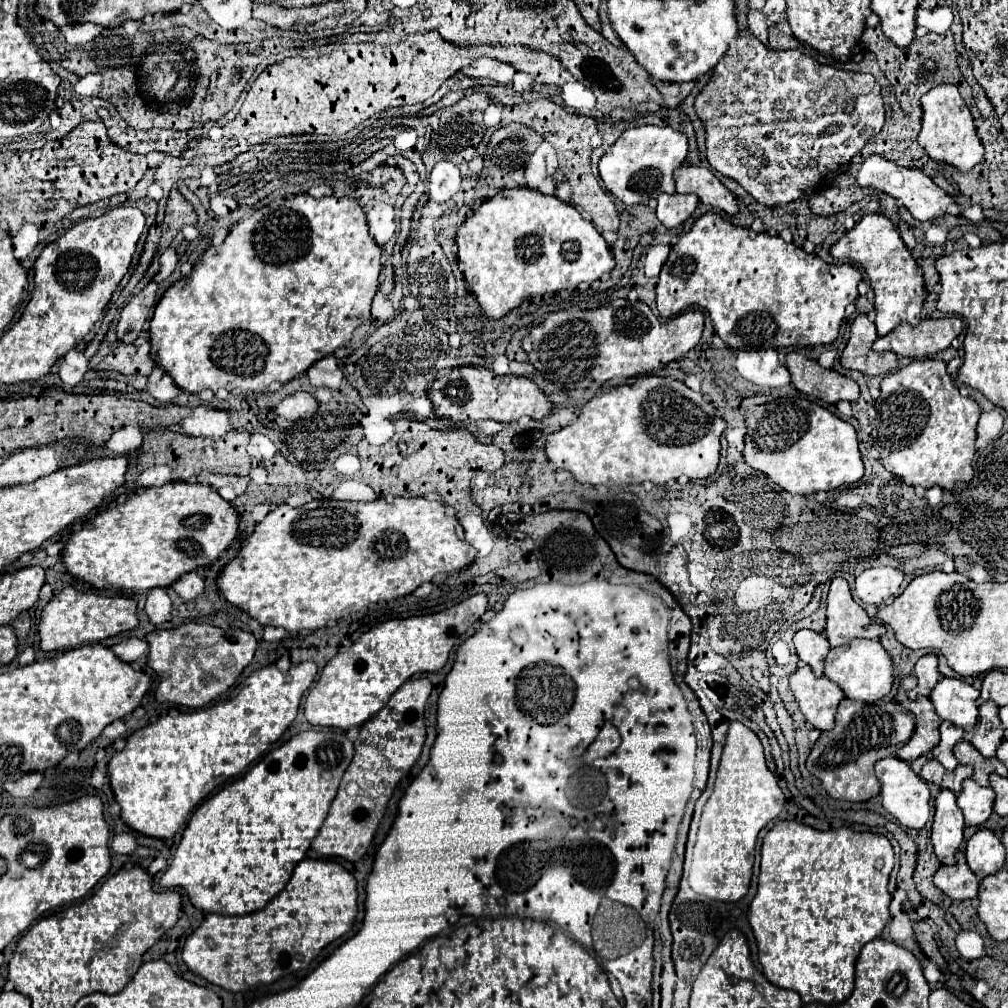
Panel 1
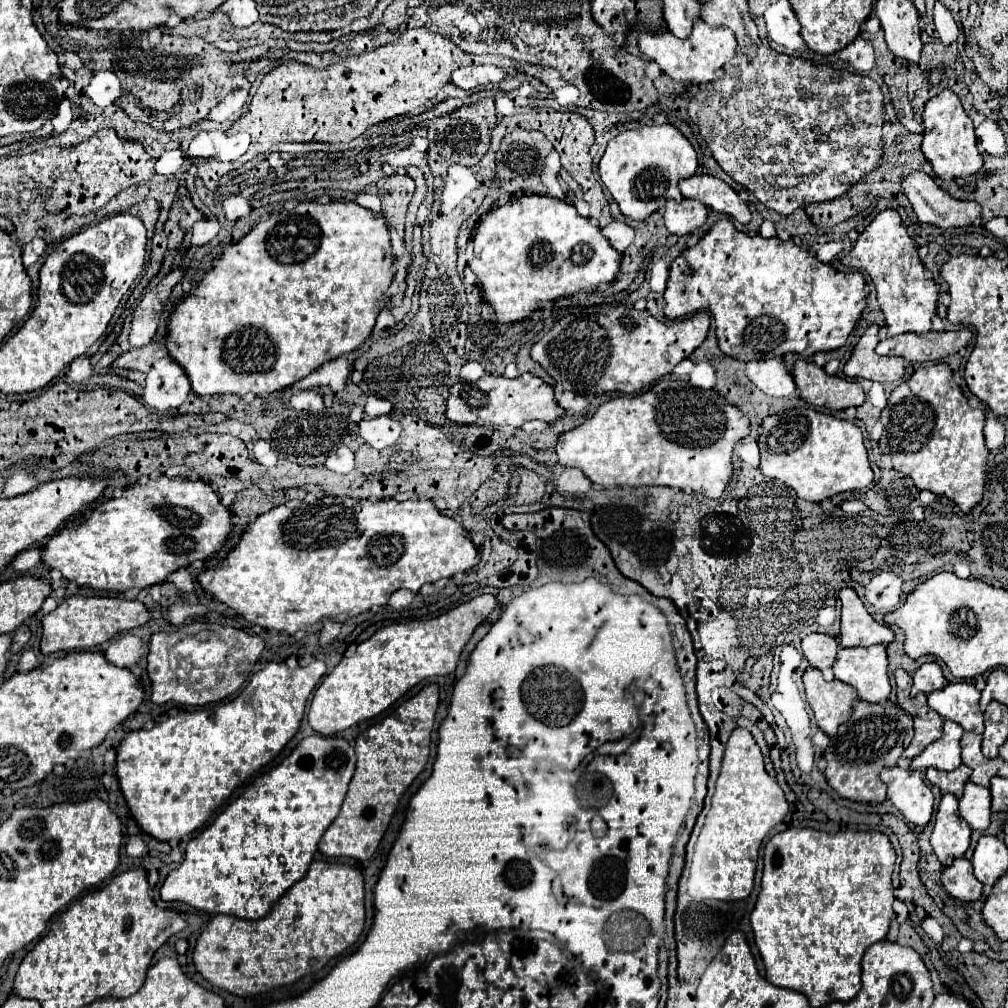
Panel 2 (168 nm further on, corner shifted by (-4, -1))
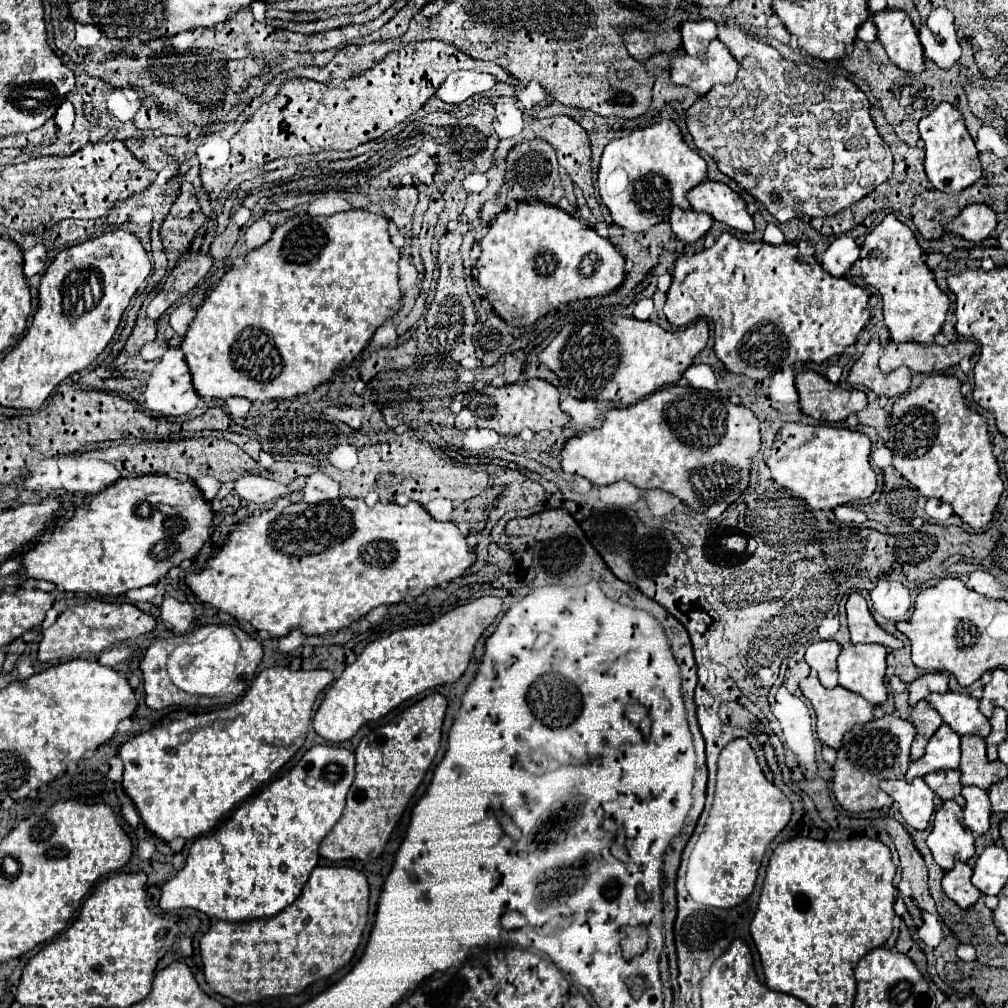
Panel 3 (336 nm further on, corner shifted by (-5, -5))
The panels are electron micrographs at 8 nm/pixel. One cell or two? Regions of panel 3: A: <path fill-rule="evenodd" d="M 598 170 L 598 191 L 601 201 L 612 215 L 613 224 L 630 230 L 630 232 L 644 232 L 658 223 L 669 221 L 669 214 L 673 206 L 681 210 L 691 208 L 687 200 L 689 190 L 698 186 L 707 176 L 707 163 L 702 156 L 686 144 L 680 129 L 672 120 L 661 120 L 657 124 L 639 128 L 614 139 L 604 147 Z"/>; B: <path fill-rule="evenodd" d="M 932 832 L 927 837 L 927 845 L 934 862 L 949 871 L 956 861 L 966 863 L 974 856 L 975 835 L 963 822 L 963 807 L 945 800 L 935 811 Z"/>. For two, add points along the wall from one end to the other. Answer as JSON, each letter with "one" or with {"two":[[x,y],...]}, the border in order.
{"A":"one","B":"one"}

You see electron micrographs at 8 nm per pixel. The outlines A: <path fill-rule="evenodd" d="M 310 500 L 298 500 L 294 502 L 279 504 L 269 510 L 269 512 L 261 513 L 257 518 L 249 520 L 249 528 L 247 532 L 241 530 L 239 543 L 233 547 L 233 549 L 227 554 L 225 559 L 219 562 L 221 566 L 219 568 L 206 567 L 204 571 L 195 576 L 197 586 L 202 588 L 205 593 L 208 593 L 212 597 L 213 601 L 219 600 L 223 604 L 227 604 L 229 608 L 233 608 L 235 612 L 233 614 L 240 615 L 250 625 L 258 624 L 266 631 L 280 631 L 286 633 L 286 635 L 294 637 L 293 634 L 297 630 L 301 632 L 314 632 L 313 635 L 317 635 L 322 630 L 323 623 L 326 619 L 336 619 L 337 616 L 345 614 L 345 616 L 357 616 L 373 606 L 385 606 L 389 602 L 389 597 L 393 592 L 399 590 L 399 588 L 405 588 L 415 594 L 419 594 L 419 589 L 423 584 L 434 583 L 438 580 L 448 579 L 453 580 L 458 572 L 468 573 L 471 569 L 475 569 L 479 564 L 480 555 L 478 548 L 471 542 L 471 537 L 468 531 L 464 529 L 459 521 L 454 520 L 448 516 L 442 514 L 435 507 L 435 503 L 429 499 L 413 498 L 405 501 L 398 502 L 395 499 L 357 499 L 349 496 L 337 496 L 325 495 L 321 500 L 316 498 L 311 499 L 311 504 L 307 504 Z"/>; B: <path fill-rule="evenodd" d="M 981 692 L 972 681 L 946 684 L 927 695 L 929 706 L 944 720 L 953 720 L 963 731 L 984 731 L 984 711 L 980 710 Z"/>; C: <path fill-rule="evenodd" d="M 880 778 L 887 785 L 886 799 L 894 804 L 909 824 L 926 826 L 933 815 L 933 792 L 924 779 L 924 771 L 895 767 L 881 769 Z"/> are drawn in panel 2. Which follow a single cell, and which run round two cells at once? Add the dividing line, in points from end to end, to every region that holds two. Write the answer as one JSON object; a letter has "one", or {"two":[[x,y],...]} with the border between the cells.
{"A":"one","B":"one","C":"one"}

